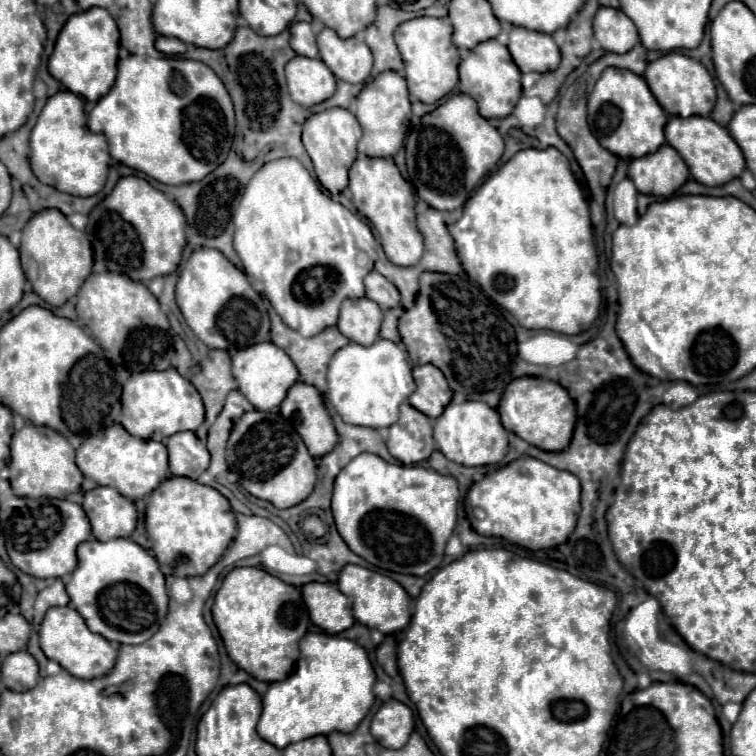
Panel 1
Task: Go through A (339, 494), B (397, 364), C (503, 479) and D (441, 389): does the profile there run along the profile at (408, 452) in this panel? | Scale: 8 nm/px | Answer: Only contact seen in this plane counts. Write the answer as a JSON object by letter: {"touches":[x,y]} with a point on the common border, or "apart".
{"A":{"touches":[410,465]},"B":{"touches":[398,414]},"C":"apart","D":{"touches":[419,410]}}

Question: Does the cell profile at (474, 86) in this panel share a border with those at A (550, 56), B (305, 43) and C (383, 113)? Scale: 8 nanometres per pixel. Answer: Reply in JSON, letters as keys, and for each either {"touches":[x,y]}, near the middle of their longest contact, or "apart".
{"A":{"touches":[512,58]},"B":"apart","C":"apart"}

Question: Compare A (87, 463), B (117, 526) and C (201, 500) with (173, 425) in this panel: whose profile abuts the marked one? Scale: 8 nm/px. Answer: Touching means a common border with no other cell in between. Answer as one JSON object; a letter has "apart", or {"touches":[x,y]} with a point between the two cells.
{"A":{"touches":[133,434]},"B":"apart","C":"apart"}

